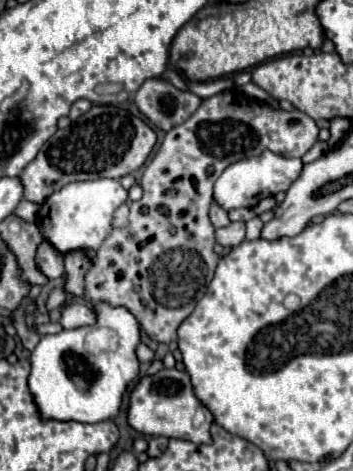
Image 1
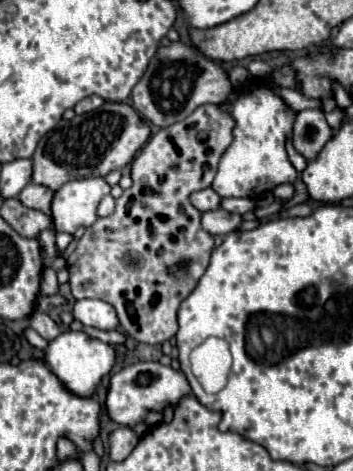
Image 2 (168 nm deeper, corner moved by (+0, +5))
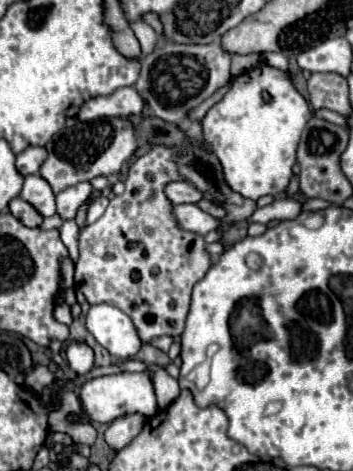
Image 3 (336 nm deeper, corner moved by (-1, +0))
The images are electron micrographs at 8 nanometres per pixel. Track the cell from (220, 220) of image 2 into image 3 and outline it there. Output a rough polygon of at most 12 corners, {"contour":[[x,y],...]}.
{"contour":[[174,205],[178,225],[206,235],[220,225],[198,205]]}

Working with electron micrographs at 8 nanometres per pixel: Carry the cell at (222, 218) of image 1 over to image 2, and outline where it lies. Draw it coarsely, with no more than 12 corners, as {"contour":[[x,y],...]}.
{"contour":[[213,188],[191,194],[201,212],[217,210],[221,198]]}

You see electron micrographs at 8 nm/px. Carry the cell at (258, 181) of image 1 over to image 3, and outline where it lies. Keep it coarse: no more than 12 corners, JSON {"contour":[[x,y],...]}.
{"contour":[[258,65],[202,119],[226,185],[290,185],[310,105]]}

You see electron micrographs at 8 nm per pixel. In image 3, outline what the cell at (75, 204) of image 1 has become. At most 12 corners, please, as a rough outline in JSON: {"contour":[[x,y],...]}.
{"contour":[[78,183],[56,195],[62,221],[76,219],[92,193],[90,183]]}

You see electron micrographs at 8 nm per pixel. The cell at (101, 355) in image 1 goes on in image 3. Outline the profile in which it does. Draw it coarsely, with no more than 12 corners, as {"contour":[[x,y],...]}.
{"contour":[[82,341],[66,347],[70,369],[86,375],[94,369],[94,351]]}

